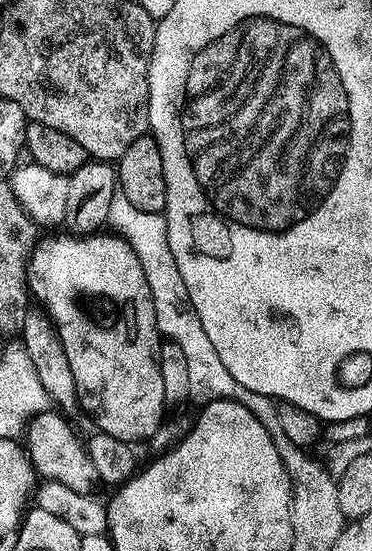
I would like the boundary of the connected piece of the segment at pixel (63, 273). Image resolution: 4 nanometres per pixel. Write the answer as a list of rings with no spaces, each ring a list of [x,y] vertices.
[[[63,234],[63,237],[51,236],[48,240],[40,239],[36,243],[29,261],[29,284],[35,288],[47,302],[47,310],[51,314],[50,323],[59,334],[59,341],[63,347],[63,356],[69,358],[69,366],[73,370],[75,383],[75,399],[78,407],[84,408],[95,419],[94,427],[105,434],[113,434],[113,438],[121,438],[128,442],[147,440],[159,428],[165,411],[165,390],[161,383],[161,366],[159,365],[159,349],[161,347],[161,333],[155,321],[153,298],[149,290],[149,282],[145,282],[145,270],[141,270],[141,262],[137,262],[137,254],[133,254],[127,241],[118,234],[92,234],[90,236],[76,236]]]

